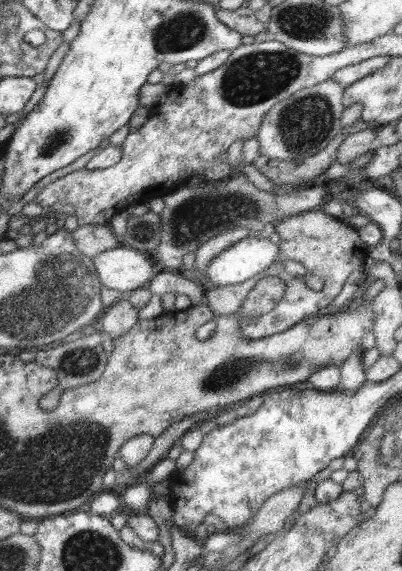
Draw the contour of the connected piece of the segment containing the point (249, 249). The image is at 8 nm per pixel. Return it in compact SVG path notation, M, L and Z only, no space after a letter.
M250 235L208 260L207 282L216 286L243 283L272 265L278 245L267 238Z

